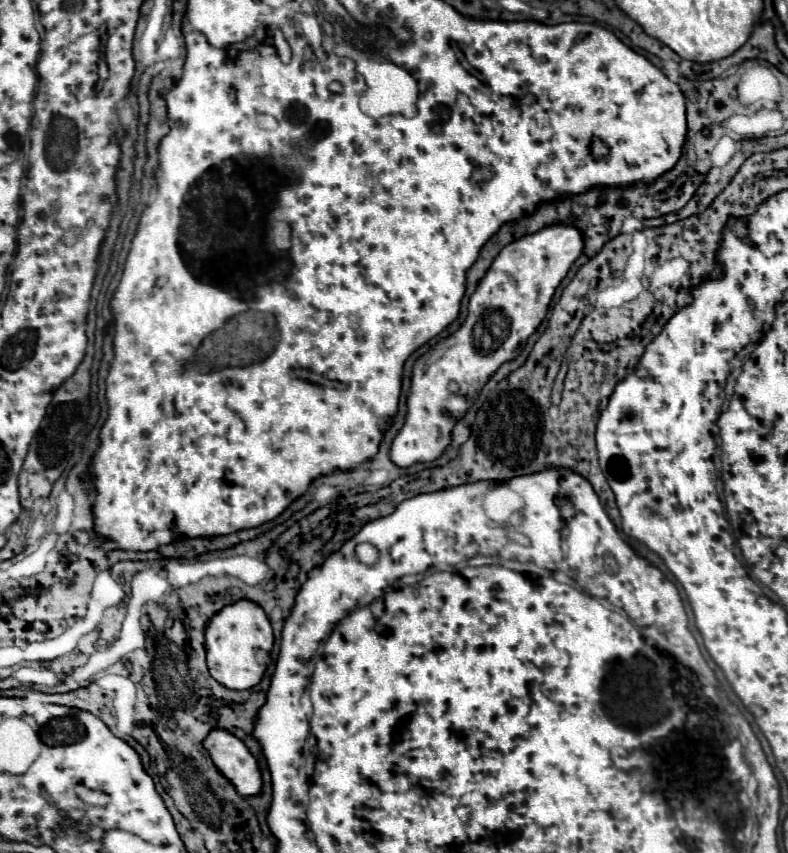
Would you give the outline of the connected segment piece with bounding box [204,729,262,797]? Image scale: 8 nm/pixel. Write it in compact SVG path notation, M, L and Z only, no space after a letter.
M214 729L206 737L204 747L220 773L234 783L242 797L258 795L262 791L262 773L258 761L238 737L224 729Z

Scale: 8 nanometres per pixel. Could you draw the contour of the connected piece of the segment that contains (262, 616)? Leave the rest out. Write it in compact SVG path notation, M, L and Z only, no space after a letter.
M238 601L216 613L206 627L206 657L210 675L224 687L244 691L258 685L270 663L274 635L270 621L260 605L252 601Z

